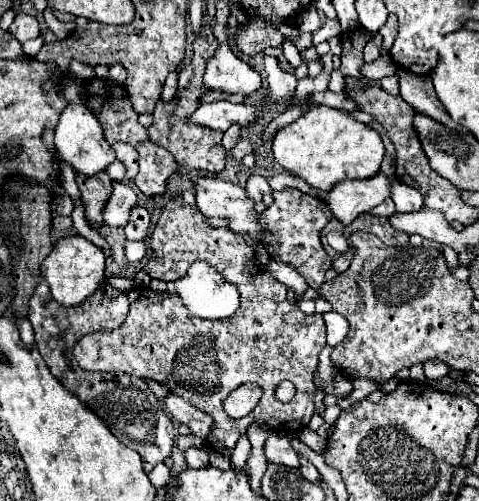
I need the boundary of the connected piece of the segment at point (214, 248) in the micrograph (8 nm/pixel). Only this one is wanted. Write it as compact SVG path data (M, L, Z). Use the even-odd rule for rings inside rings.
M180 197L172 199L164 207L150 235L154 257L143 271L169 282L184 277L194 261L206 261L240 291L240 307L236 313L226 321L200 319L190 315L178 293L158 293L150 287L136 287L126 293L130 311L124 323L112 331L84 335L74 347L74 357L78 365L88 371L124 371L166 385L174 395L214 419L214 429L206 441L216 453L230 457L236 441L246 435L248 427L264 421L260 409L290 409L288 419L292 433L310 423L316 389L312 375L318 367L318 353L326 347L326 325L322 315L306 315L286 299L286 285L276 281L264 267L252 263L254 249L248 247L240 235L230 233L226 227L208 225L196 205L192 207L180 201ZM206 337L210 339L208 349ZM282 379L290 379L296 387L296 397L290 403L280 403L274 397L274 387ZM246 381L262 385L262 399L254 413L242 419L230 419L224 413L222 401Z

